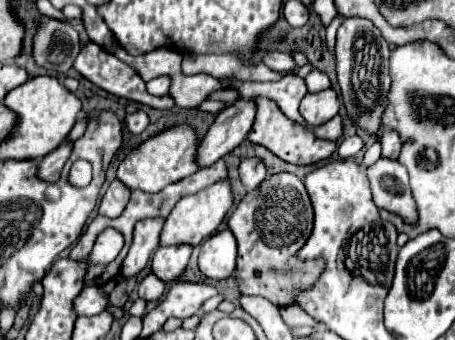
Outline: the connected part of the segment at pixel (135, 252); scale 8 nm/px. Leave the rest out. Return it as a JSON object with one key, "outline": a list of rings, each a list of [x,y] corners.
{"outline":[[[143,219],[135,225],[135,235],[133,235],[133,245],[123,261],[121,275],[123,279],[135,277],[143,271],[147,261],[151,259],[153,251],[159,247],[159,233],[161,233],[163,221],[161,219]]]}

